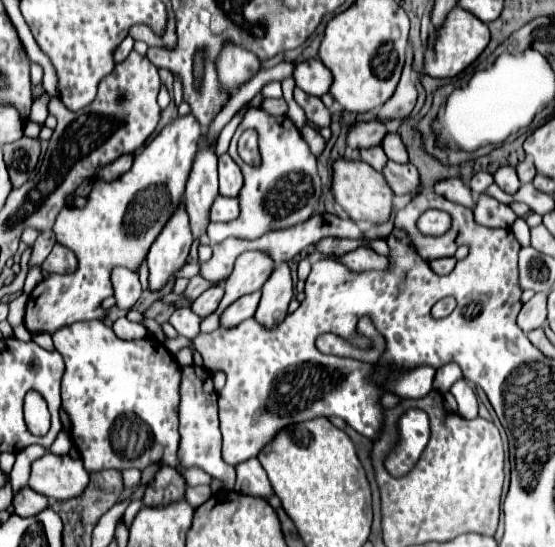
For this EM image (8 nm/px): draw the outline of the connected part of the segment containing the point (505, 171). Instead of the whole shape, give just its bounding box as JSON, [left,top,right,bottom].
[493,167,521,195]

